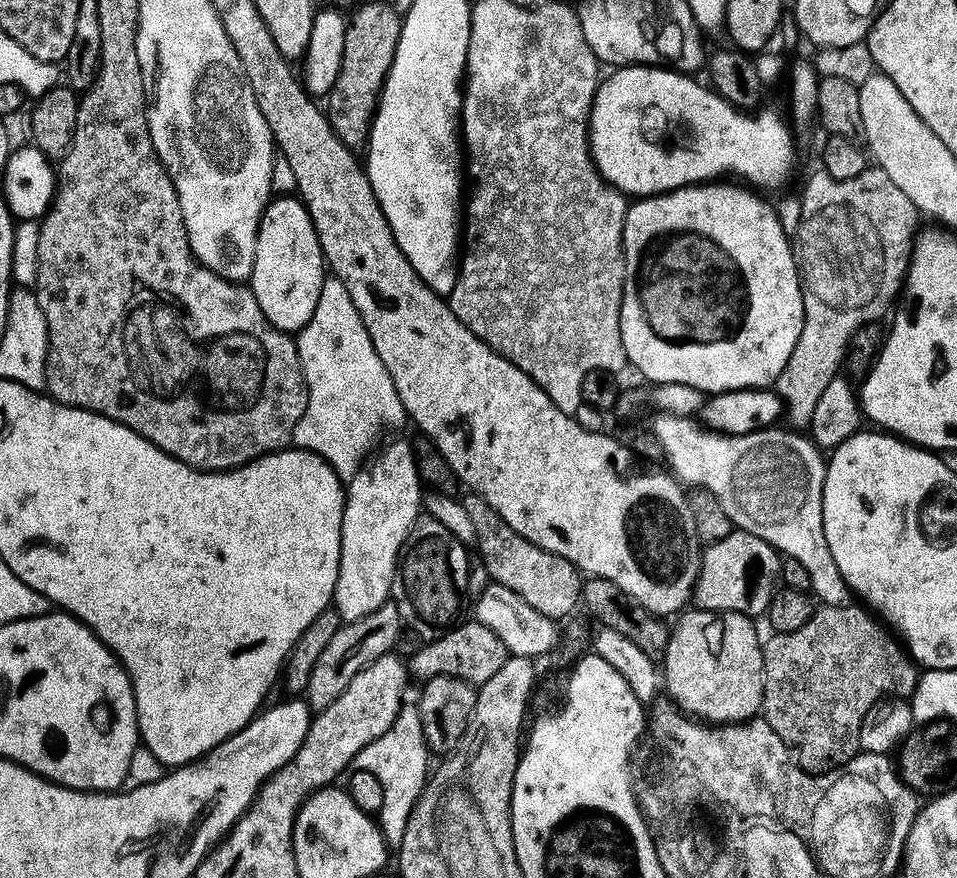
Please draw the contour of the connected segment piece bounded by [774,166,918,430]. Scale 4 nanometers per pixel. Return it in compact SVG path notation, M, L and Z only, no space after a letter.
M869 166L866 170L862 170L862 174L858 174L858 178L846 178L845 180L835 180L834 178L830 178L828 172L817 170L817 172L805 182L804 197L800 200L800 221L796 224L796 233L793 231L790 236L792 253L796 259L796 269L800 275L800 285L802 286L804 325L802 326L802 334L798 334L798 346L794 346L794 354L790 354L790 362L786 362L782 374L777 378L774 385L774 391L780 395L780 399L783 400L786 405L786 420L787 416L789 420L787 423L791 425L793 429L807 429L810 418L814 418L814 402L818 402L822 390L826 390L826 386L830 386L830 382L841 371L842 365L844 364L844 355L846 354L848 343L854 334L854 330L858 330L863 324L871 324L879 321L881 319L879 316L882 315L888 307L891 309L894 301L901 295L906 283L908 264L912 260L912 242L918 235L916 218L918 219L918 211L914 203L910 202L910 198L906 196L905 191L886 174L886 171L877 166Z

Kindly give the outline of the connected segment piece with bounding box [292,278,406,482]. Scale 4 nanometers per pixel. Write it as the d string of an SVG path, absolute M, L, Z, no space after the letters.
M325 279L322 294L318 294L318 306L314 306L314 318L310 318L308 325L295 333L294 339L304 371L304 385L308 388L308 405L294 430L292 444L306 452L318 454L340 475L341 480L353 480L362 467L364 452L371 453L377 447L376 439L384 428L384 420L392 428L405 423L398 390L394 390L394 382L390 382L390 374L386 374L386 366L382 366L382 358L378 358L374 342L346 286L342 286L338 279Z

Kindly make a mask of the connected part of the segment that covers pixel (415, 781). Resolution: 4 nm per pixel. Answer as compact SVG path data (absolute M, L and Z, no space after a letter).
M411 702L401 705L398 718L391 724L390 730L375 739L352 760L353 771L366 770L382 785L383 800L378 813L380 831L391 849L399 849L402 836L406 832L409 814L427 783L428 756L430 750L422 734L422 722L419 707Z

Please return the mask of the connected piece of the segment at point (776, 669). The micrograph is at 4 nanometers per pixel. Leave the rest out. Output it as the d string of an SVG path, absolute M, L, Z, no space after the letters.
M852 603L820 604L813 611L810 622L806 622L806 626L802 626L799 630L794 630L793 632L778 632L769 635L769 640L767 637L762 644L764 649L764 703L762 705L762 719L770 725L774 730L774 734L778 734L778 738L782 738L782 742L786 742L789 753L794 757L796 763L804 769L805 773L808 774L829 771L831 764L828 763L831 760L841 760L844 763L841 765L844 766L851 765L857 752L860 751L860 731L862 730L862 722L866 718L866 710L870 710L870 706L874 706L878 700L911 697L912 691L916 689L918 668L910 659L907 651L895 639L892 641L888 637L889 629L867 607L861 606L859 603L856 603L857 605Z

